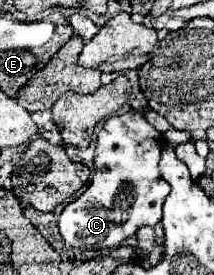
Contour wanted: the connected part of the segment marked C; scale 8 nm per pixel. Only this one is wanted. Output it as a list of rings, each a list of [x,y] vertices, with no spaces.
[[[129,111],[117,117],[109,117],[97,137],[97,151],[94,157],[94,177],[87,191],[77,197],[75,201],[67,203],[65,209],[59,215],[59,231],[61,237],[67,245],[79,249],[79,251],[89,251],[89,249],[113,249],[119,247],[127,237],[133,237],[135,231],[141,225],[155,225],[161,221],[161,205],[165,197],[169,195],[169,183],[161,179],[157,163],[159,155],[165,147],[163,135],[145,121],[141,111]]]

